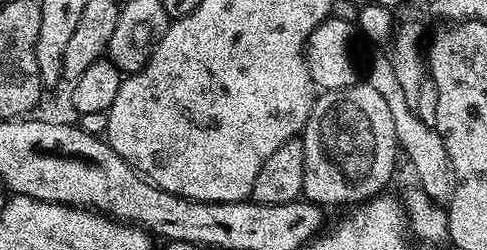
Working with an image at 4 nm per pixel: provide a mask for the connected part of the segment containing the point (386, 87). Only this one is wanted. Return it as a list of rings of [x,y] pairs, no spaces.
[[[382,53],[373,59],[369,67],[367,81],[375,93],[387,101],[387,109],[391,113],[391,121],[395,121],[395,137],[400,154],[409,158],[413,171],[417,174],[416,186],[435,203],[448,205],[453,199],[453,170],[451,169],[451,157],[447,157],[447,145],[443,145],[443,137],[439,137],[436,127],[424,124],[419,117],[411,111],[403,97],[401,86],[391,69],[391,61],[388,54]]]

